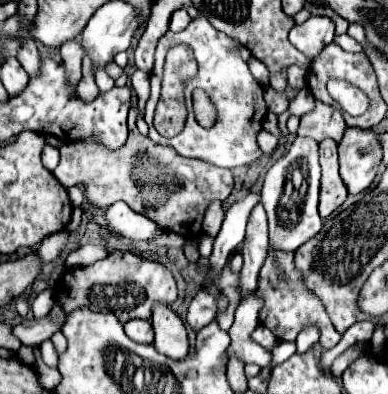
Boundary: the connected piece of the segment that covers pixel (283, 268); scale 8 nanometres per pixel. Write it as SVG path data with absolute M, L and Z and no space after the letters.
M268 247L268 257L266 257L266 261L260 269L260 279L258 279L258 289L256 291L264 299L264 307L260 311L260 323L266 325L278 339L295 341L296 335L306 325L316 323L320 327L319 343L324 349L331 349L340 341L342 335L334 329L328 313L324 311L324 305L306 287L302 273L296 269L292 251L280 251L280 249Z

